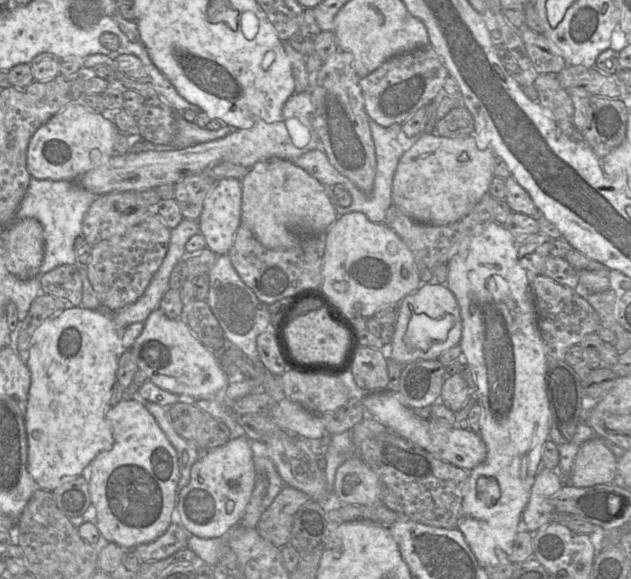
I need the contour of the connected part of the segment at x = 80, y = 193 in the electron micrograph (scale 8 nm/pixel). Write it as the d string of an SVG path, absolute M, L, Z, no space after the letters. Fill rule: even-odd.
M31 178L27 191L16 212L16 219L34 218L43 227L44 259L40 274L60 265L75 265L75 240L82 233L82 223L97 195L79 185L76 180L42 180Z

